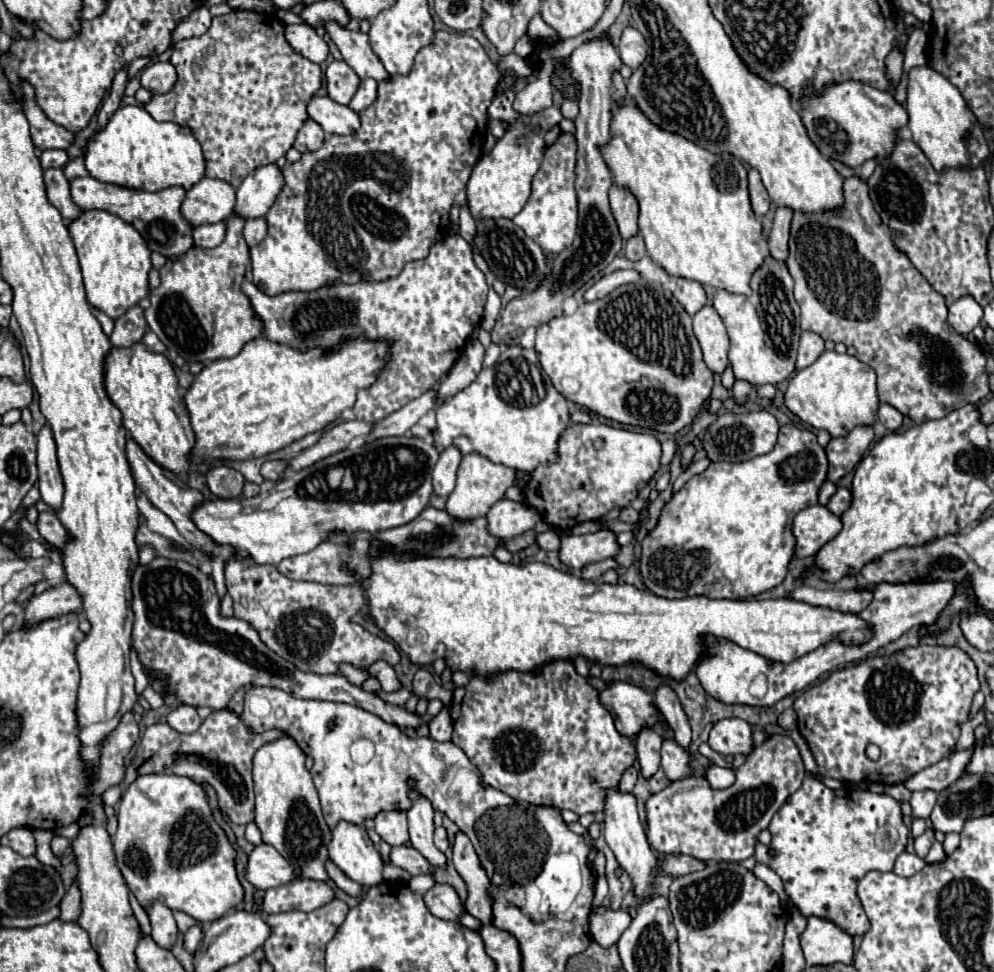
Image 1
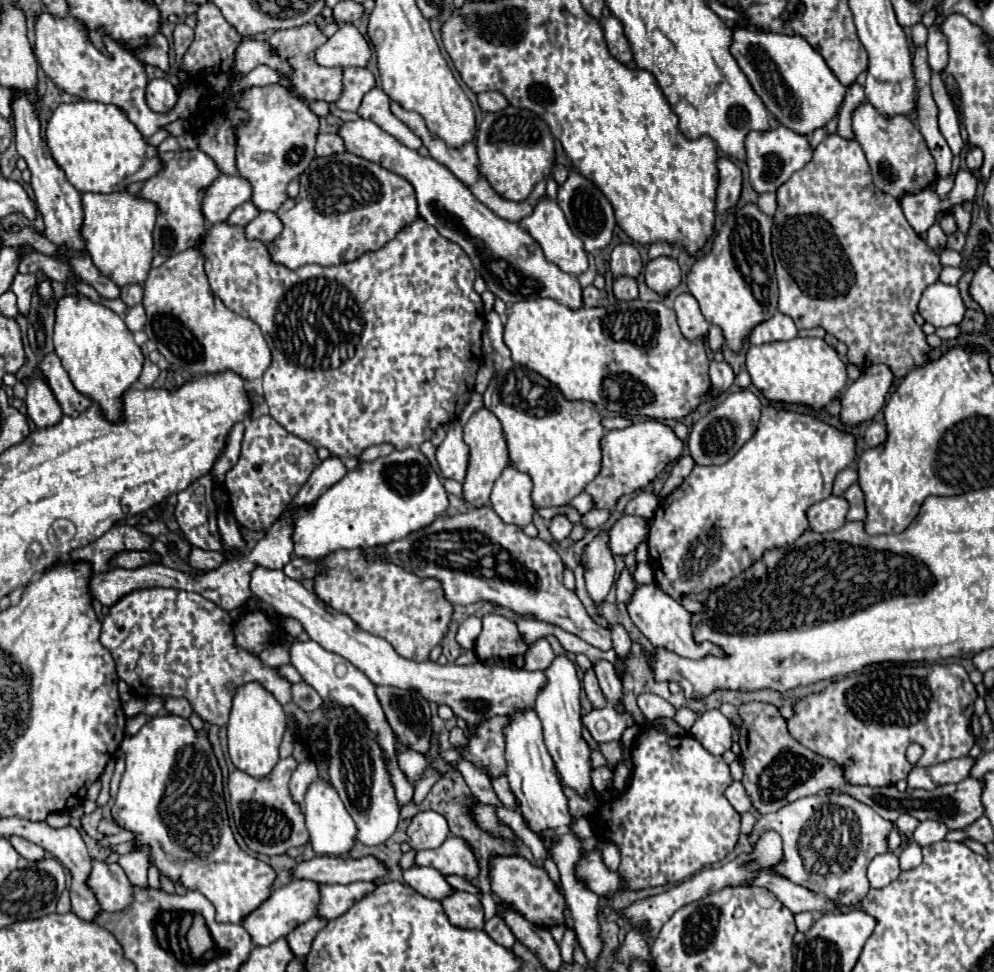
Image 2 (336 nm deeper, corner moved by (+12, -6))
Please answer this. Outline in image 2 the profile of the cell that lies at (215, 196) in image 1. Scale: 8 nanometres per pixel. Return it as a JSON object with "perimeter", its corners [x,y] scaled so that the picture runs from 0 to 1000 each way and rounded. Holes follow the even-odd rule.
{"perimeter":[[[223,179],[207,195],[207,202],[203,208],[205,224],[209,230],[225,228],[235,214],[243,212],[252,204],[254,204],[254,191],[247,183],[239,179],[237,181]]]}

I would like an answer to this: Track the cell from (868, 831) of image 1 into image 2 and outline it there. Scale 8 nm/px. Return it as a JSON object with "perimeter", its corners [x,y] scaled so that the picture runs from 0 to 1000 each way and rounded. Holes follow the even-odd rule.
{"perimeter":[[[821,817],[801,823],[779,837],[769,837],[763,842],[759,856],[753,858],[755,866],[763,864],[763,856],[781,854],[789,864],[789,883],[781,899],[791,901],[799,909],[815,914],[823,920],[835,922],[835,926],[845,930],[845,938],[863,932],[871,922],[875,909],[871,905],[871,889],[883,879],[893,874],[893,858],[897,846],[887,844],[871,827],[863,827],[851,817]]]}

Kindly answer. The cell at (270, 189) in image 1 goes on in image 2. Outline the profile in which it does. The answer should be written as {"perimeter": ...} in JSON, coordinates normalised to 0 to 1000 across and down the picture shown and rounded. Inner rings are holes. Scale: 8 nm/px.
{"perimeter":[[[306,25],[302,29],[278,31],[268,37],[272,51],[286,60],[294,68],[294,76],[282,76],[292,82],[292,88],[272,86],[254,88],[243,95],[239,111],[249,117],[249,123],[241,128],[237,138],[237,169],[239,177],[254,189],[254,208],[262,216],[278,218],[288,202],[288,191],[300,183],[312,167],[318,163],[316,148],[320,140],[320,119],[312,113],[312,105],[326,103],[336,107],[344,97],[344,70],[326,70],[318,66],[316,53],[330,39],[320,29],[320,25]],[[264,166],[264,167],[262,167]]]}

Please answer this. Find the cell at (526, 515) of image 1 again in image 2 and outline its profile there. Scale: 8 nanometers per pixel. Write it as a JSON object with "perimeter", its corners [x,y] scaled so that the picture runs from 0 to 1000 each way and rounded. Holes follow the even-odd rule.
{"perimeter":[[[511,477],[497,498],[493,516],[497,527],[507,537],[527,543],[535,537],[535,529],[537,529],[533,506],[535,506],[533,490]]]}

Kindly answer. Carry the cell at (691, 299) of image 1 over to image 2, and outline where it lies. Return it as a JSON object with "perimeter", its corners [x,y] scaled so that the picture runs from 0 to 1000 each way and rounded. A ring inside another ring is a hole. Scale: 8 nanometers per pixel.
{"perimeter":[[[662,263],[662,265],[654,267],[648,278],[648,288],[650,288],[652,296],[670,305],[676,296],[680,296],[684,292],[682,270],[672,263]]]}

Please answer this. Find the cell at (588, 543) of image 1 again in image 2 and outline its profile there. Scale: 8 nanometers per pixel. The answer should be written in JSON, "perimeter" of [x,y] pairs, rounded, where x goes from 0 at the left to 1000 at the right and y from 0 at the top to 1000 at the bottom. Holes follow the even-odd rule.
{"perimeter":[[[626,531],[618,537],[618,541],[612,545],[614,551],[614,566],[618,570],[630,572],[640,566],[644,558],[650,556],[654,547],[654,539],[646,531]]]}

